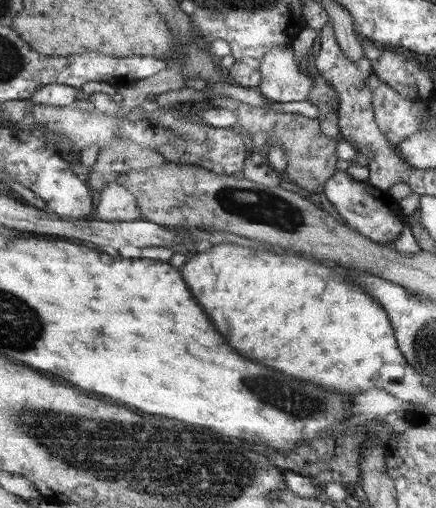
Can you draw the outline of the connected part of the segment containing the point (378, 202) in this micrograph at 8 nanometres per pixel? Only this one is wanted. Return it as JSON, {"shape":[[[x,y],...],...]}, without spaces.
{"shape":[[[337,170],[337,172],[325,183],[323,191],[331,205],[345,219],[345,223],[364,234],[368,239],[376,243],[390,243],[403,235],[407,221],[400,201],[394,199],[388,190],[382,190],[370,184],[368,181],[356,181],[351,176],[350,170]]]}

